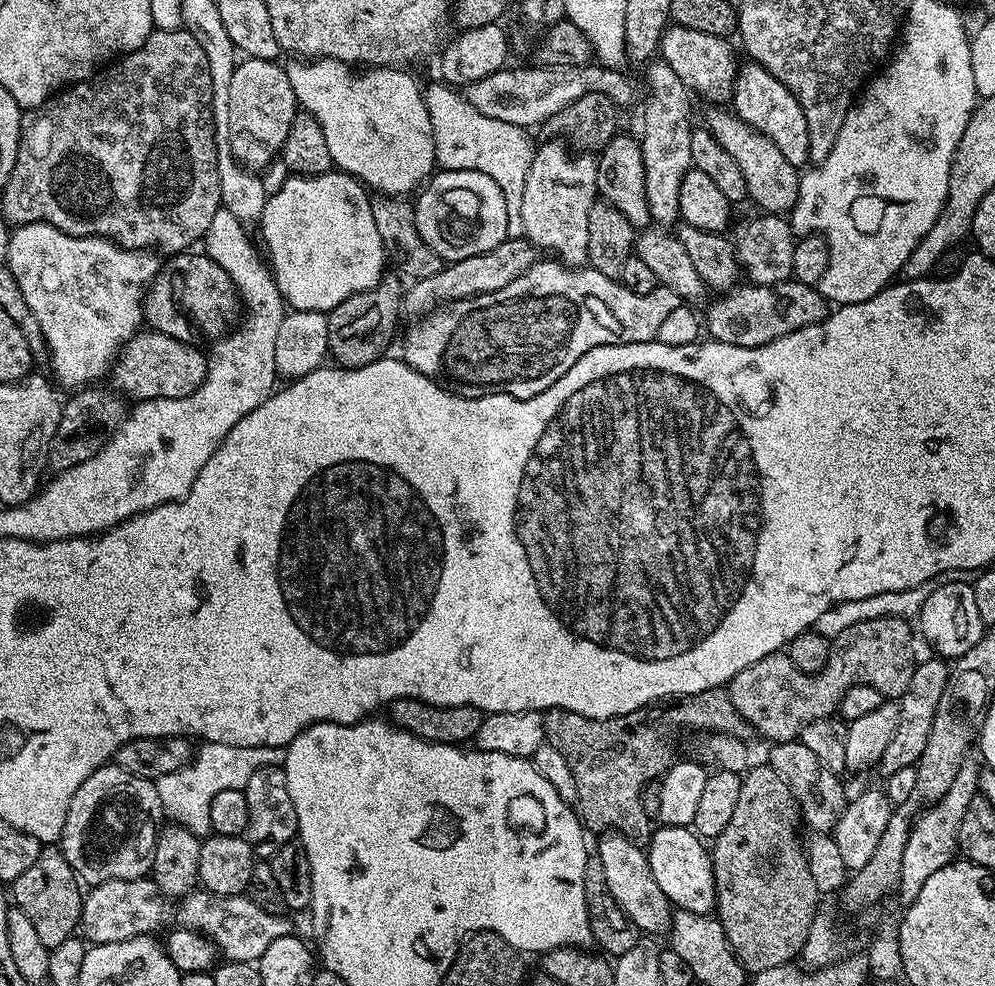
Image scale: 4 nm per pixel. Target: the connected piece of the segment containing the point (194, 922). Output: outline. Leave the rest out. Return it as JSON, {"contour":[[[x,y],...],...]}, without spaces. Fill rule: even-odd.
{"contour":[[[193,890],[179,901],[179,927],[189,928],[191,932],[198,932],[216,945],[217,953],[224,960],[237,960],[251,964],[259,961],[262,954],[266,954],[266,946],[274,942],[274,938],[282,938],[293,931],[287,915],[275,916],[262,906],[254,906],[254,902],[247,895],[219,896],[213,892]]]}

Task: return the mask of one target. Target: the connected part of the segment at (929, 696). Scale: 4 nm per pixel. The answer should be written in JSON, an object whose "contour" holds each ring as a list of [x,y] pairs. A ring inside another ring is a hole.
{"contour":[[[921,659],[916,665],[914,674],[910,678],[910,686],[906,686],[906,694],[901,696],[898,703],[900,717],[898,726],[894,730],[894,738],[890,746],[886,746],[886,754],[882,754],[878,765],[878,772],[884,778],[894,775],[898,770],[915,766],[920,761],[922,750],[926,750],[926,738],[930,738],[930,726],[934,722],[934,714],[938,710],[938,702],[942,698],[944,688],[948,684],[949,665],[943,659]]]}

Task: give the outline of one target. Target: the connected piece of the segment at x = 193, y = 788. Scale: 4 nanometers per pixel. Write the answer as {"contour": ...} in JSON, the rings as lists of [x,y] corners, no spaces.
{"contour":[[[207,742],[201,743],[199,747],[186,766],[174,770],[174,774],[164,774],[154,783],[163,815],[171,823],[181,824],[195,836],[207,838],[213,835],[210,826],[210,802],[214,802],[214,794],[222,794],[222,790],[242,790],[246,782],[250,782],[250,774],[254,774],[254,770],[265,768],[267,764],[283,765],[285,749],[239,748]]]}

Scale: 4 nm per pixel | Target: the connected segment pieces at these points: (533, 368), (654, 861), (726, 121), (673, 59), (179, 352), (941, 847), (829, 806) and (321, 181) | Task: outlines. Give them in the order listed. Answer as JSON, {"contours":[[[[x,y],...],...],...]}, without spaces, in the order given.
{"contours":[[[[544,259],[526,269],[518,278],[514,278],[514,282],[502,286],[502,290],[494,290],[481,296],[469,296],[466,300],[453,300],[447,306],[431,313],[427,318],[413,323],[416,325],[409,330],[408,337],[404,340],[404,353],[402,353],[404,363],[411,366],[418,374],[435,380],[437,384],[455,392],[457,396],[469,396],[470,398],[512,396],[515,400],[529,400],[538,394],[542,394],[542,390],[554,386],[554,382],[558,382],[558,378],[565,376],[570,370],[570,366],[574,366],[574,362],[578,362],[578,358],[582,358],[582,354],[586,354],[598,346],[606,346],[607,344],[646,344],[655,341],[659,326],[673,313],[676,307],[682,304],[680,296],[674,294],[674,290],[663,286],[657,286],[654,290],[650,290],[650,294],[634,294],[634,290],[626,290],[626,286],[620,283],[619,279],[602,274],[593,268],[587,266],[569,268],[555,259]]],[[[660,826],[653,831],[652,838],[646,845],[654,882],[658,882],[662,894],[666,894],[673,909],[699,916],[709,915],[716,906],[712,858],[704,844],[705,841],[691,827]]],[[[712,106],[702,120],[703,127],[724,147],[726,154],[738,162],[742,178],[746,178],[747,199],[757,204],[764,214],[788,214],[796,205],[801,173],[778,151],[778,146],[758,130],[754,130],[735,111],[724,106]]],[[[677,24],[665,28],[660,37],[659,55],[678,74],[678,78],[697,97],[705,96],[708,102],[728,102],[738,71],[737,61],[732,61],[732,48],[723,36],[702,34],[702,30],[690,30]]],[[[144,330],[121,348],[120,355],[110,370],[110,380],[117,384],[115,387],[125,397],[133,396],[133,401],[136,402],[186,398],[194,394],[198,386],[202,386],[208,373],[208,357],[200,351],[195,344],[175,340],[161,332]]],[[[972,758],[964,759],[958,770],[958,776],[950,785],[950,790],[946,790],[946,794],[931,806],[925,807],[912,821],[906,851],[902,853],[902,874],[898,885],[901,905],[912,904],[914,898],[918,898],[918,894],[922,891],[922,886],[926,886],[930,874],[938,874],[938,870],[952,863],[957,855],[962,814],[966,814],[966,806],[970,806],[970,802],[977,799],[979,773]]],[[[799,739],[773,743],[769,748],[772,749],[768,752],[766,763],[774,769],[778,778],[782,778],[782,782],[786,782],[786,786],[790,786],[790,794],[794,794],[803,823],[808,823],[812,832],[835,833],[838,818],[844,813],[849,801],[849,797],[844,796],[841,777],[826,770],[826,766],[822,766],[818,757],[807,746],[802,746]]],[[[333,170],[321,176],[289,175],[287,182],[269,195],[258,227],[268,251],[266,260],[272,277],[289,309],[327,314],[334,306],[346,302],[346,298],[370,290],[385,275],[386,253],[378,226],[374,226],[372,200],[365,185],[346,172]]]]}

